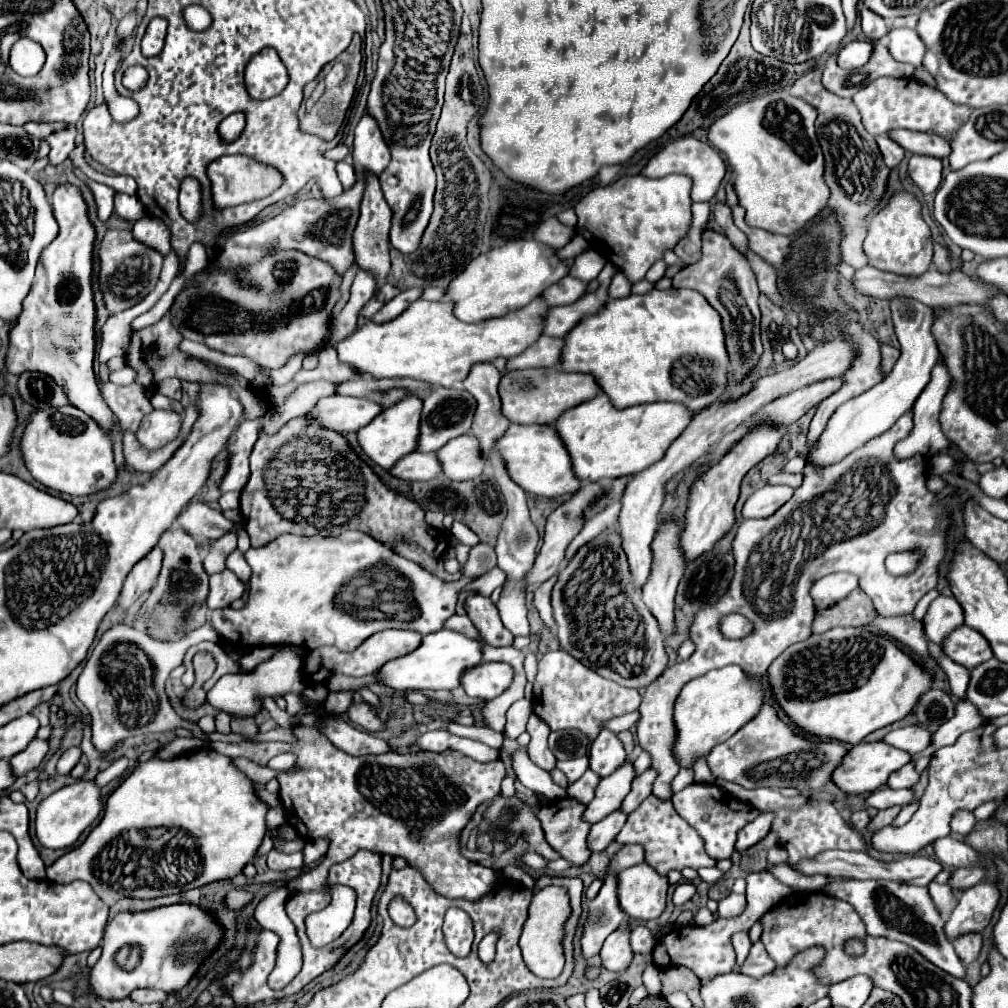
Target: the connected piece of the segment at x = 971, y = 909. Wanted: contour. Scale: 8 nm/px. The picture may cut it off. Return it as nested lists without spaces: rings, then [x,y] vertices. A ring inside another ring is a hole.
[[[979,882],[977,886],[961,892],[959,904],[951,912],[945,932],[949,940],[967,932],[981,932],[993,918],[993,912],[999,904],[1001,892],[995,884]]]

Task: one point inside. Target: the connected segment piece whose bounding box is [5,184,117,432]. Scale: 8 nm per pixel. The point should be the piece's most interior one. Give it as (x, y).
(55, 334)

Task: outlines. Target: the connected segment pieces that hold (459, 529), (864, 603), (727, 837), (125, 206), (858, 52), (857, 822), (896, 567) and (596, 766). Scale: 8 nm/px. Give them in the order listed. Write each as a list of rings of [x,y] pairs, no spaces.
[[[453,522],[451,534],[453,534],[461,544],[467,544],[467,546],[473,546],[473,544],[479,542],[479,538],[477,538],[465,524],[461,524],[461,522]]]
[[[853,590],[847,598],[839,600],[837,604],[825,610],[817,610],[813,634],[823,634],[837,626],[865,626],[873,616],[871,612],[873,612],[871,598],[861,590]]]
[[[689,784],[681,792],[673,794],[671,800],[673,800],[677,814],[681,814],[683,820],[689,822],[689,826],[693,826],[697,830],[697,834],[703,838],[705,852],[713,860],[729,858],[733,852],[737,832],[745,824],[755,820],[759,814],[763,814],[763,812],[757,812],[757,808],[749,808],[749,804],[737,800],[735,796],[729,796],[729,792],[723,792],[715,784]]]
[[[117,194],[115,210],[123,220],[129,220],[129,222],[135,222],[145,216],[145,208],[143,208],[141,200],[137,196],[129,196],[129,194]]]
[[[849,42],[839,50],[837,64],[841,64],[841,68],[849,68],[849,70],[861,68],[869,60],[871,50],[873,50],[871,42]]]
[[[855,810],[855,812],[851,814],[851,818],[849,818],[849,824],[851,824],[855,830],[863,830],[863,828],[867,826],[867,822],[869,822],[867,810]]]
[[[897,552],[887,556],[885,568],[893,576],[907,576],[909,572],[915,572],[923,554],[921,552]]]
[[[601,730],[589,752],[589,768],[597,776],[605,778],[605,776],[613,774],[625,762],[625,758],[627,758],[627,754],[625,754],[619,738],[609,730]]]

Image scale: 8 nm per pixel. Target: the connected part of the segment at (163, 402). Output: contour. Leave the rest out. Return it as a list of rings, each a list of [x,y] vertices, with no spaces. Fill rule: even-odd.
[[[153,394],[153,396],[151,396],[151,404],[153,404],[153,408],[171,408],[171,410],[181,412],[181,404],[175,402],[175,400],[169,400],[169,398],[163,396],[163,394]]]

